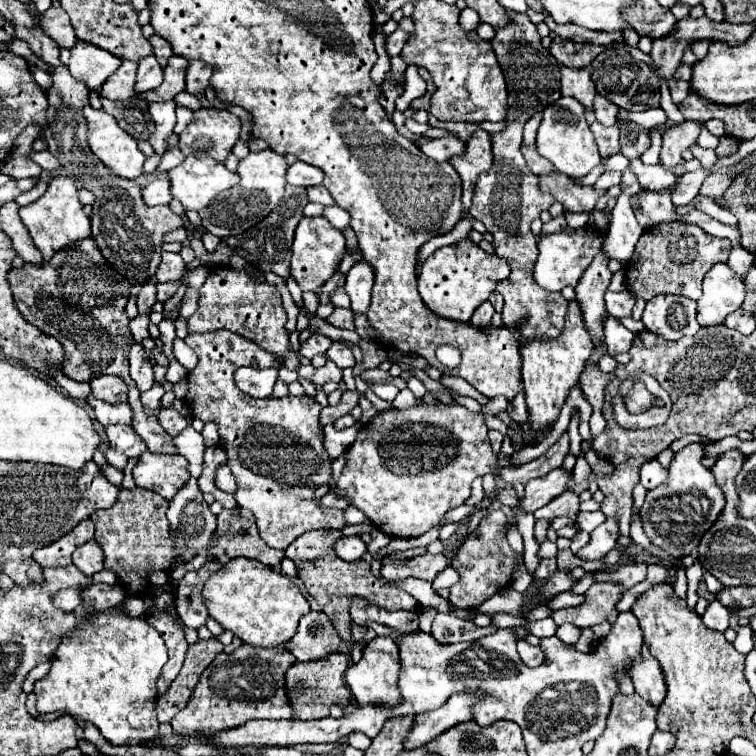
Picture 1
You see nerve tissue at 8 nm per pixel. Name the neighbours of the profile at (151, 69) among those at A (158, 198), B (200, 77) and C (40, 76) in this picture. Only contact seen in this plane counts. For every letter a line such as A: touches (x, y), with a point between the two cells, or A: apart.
A: apart
B: apart
C: apart

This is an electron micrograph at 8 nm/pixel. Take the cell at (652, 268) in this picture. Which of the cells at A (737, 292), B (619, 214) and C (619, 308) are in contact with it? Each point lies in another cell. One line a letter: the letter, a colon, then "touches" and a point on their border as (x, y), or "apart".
A: touches (704, 277)
B: touches (633, 251)
C: touches (631, 293)

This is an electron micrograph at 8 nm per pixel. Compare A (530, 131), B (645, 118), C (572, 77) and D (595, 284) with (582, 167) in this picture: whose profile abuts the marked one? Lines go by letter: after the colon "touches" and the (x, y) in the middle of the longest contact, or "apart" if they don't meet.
A: touches (536, 147)
B: apart
C: touches (579, 103)
D: apart

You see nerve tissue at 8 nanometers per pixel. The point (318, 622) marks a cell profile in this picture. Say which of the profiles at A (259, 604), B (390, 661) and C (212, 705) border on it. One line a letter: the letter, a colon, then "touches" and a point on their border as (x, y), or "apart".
A: touches (297, 626)
B: apart
C: touches (290, 652)

